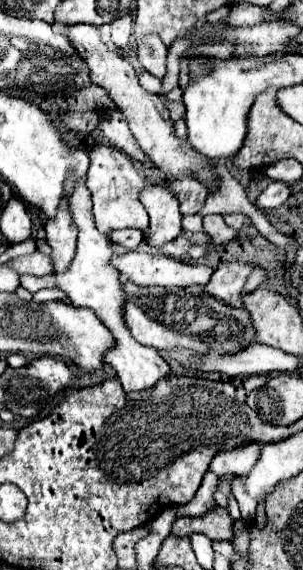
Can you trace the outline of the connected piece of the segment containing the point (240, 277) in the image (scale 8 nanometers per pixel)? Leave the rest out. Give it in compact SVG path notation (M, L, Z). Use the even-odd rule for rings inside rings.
M247 261L221 263L217 271L211 275L211 281L205 285L205 291L209 295L215 295L217 299L223 299L225 303L231 303L233 307L243 305L241 291L251 271L253 271L253 265Z

